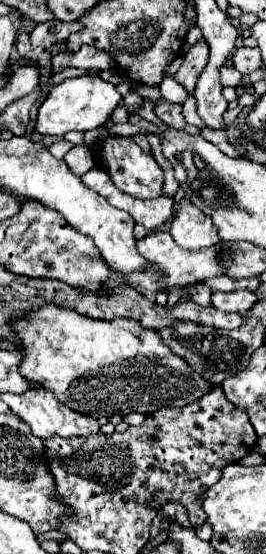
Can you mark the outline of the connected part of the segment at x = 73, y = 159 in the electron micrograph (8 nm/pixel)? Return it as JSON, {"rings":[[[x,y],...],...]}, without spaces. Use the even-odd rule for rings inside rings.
{"rings":[[[76,145],[74,149],[70,149],[66,153],[64,161],[66,161],[68,169],[78,177],[82,177],[84,173],[88,173],[90,169],[96,167],[96,161],[92,157],[92,149],[88,145]]]}

